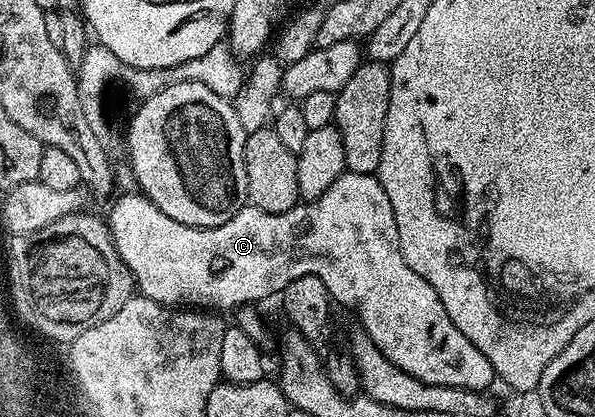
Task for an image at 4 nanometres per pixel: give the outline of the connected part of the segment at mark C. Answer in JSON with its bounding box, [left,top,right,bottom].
[106,170,497,393]

